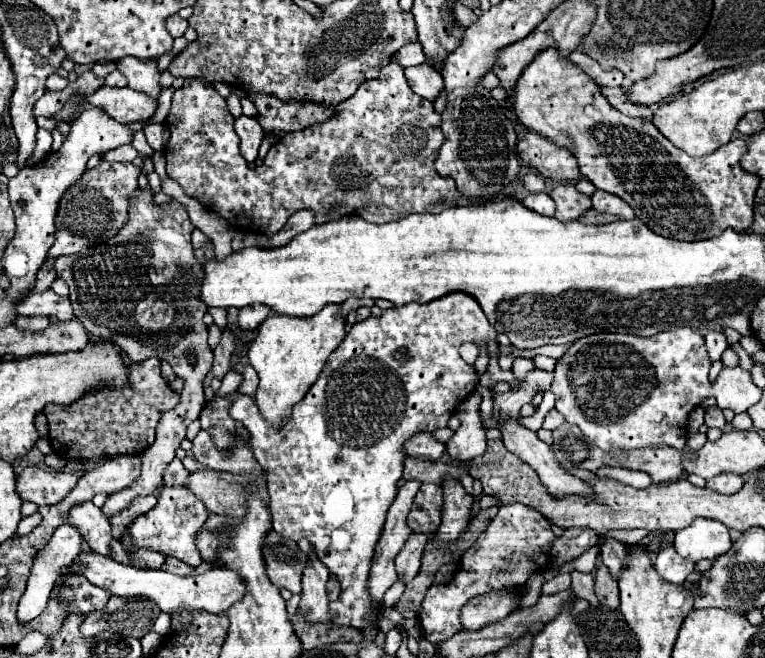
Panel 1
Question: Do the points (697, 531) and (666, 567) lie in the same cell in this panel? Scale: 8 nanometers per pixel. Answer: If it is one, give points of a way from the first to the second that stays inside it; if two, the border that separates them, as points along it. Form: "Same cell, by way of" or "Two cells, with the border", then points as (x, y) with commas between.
Two cells, with the border (671, 543), (681, 557), (694, 561), (696, 564)

